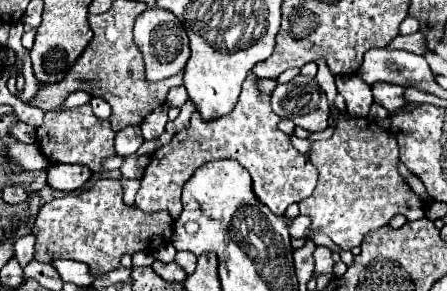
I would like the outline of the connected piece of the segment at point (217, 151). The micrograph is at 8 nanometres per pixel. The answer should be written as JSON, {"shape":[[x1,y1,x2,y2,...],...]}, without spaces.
{"shape":[[248,76,236,108,218,118,204,122,198,112,192,114,190,126,180,134,174,134,170,144,158,148,144,170,140,180,140,190,136,194,136,206,144,212,168,210,176,218,182,210,180,192,184,182,194,174,196,168,218,158,238,158,242,166,250,172,254,182,254,192,262,204,266,204,274,214,284,214,292,202,300,202,312,194,318,182,318,170,312,166,308,156,294,150,284,132,278,130,280,118,270,108,270,96,256,90,256,76]]}

